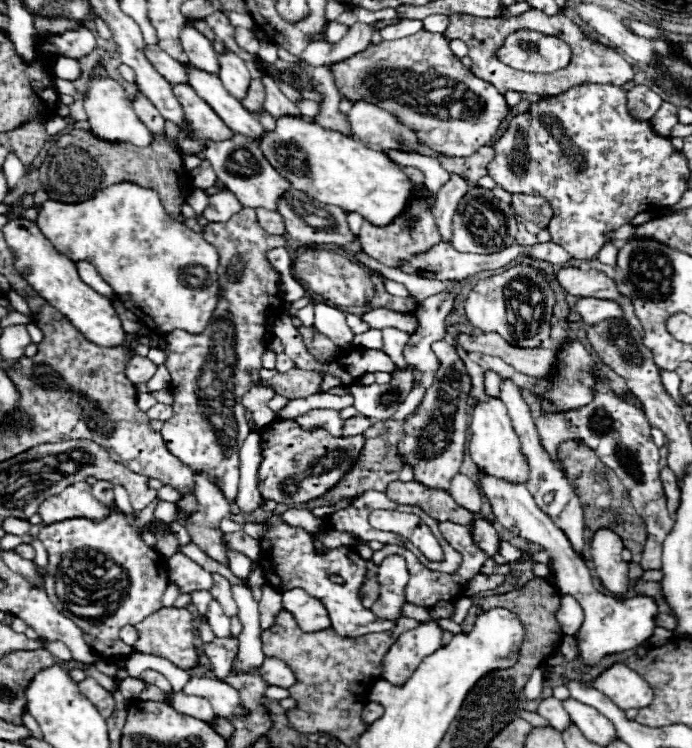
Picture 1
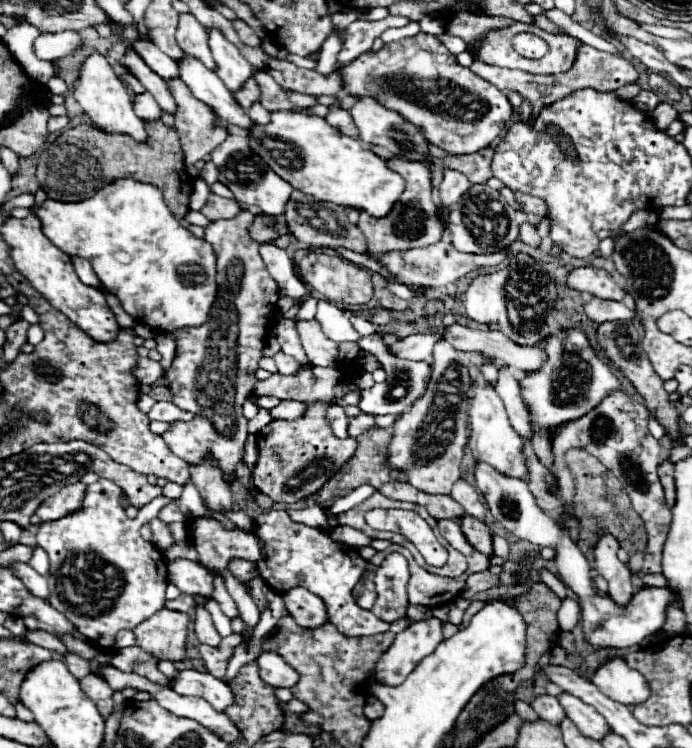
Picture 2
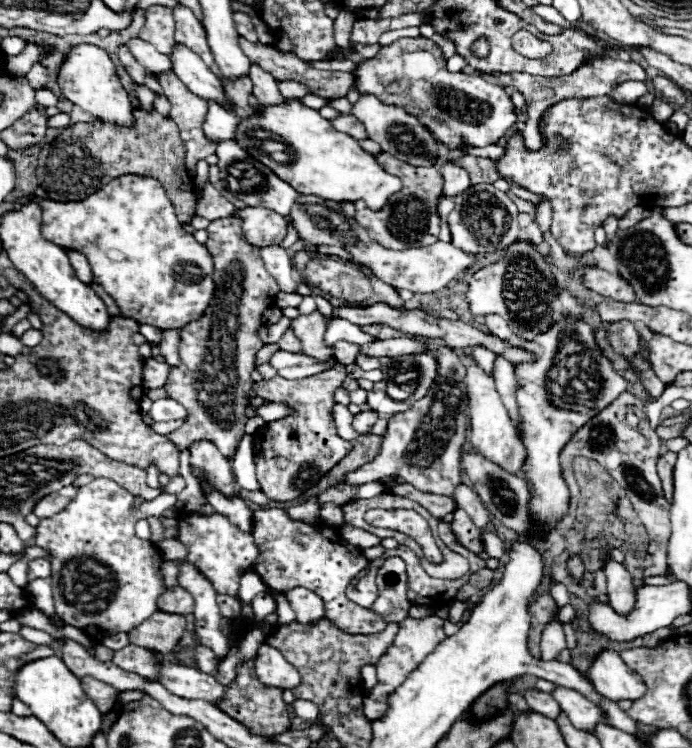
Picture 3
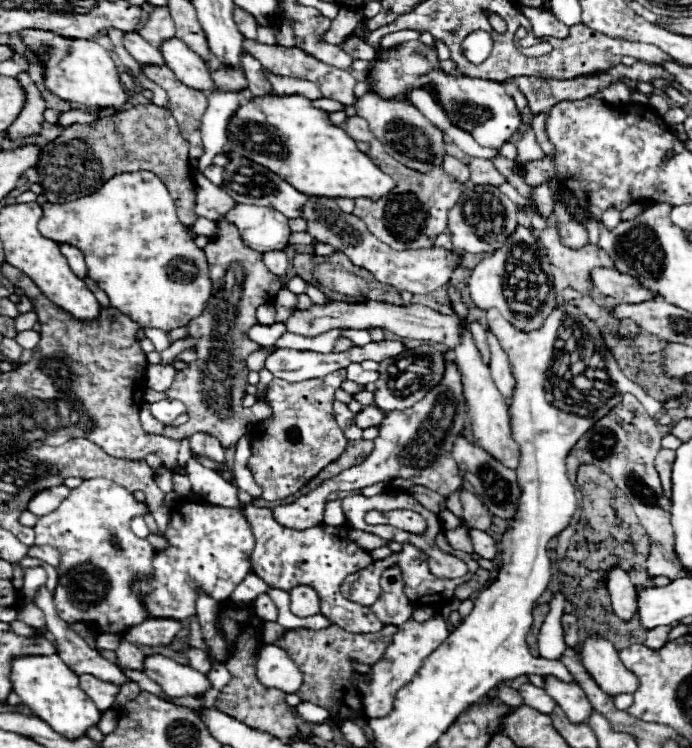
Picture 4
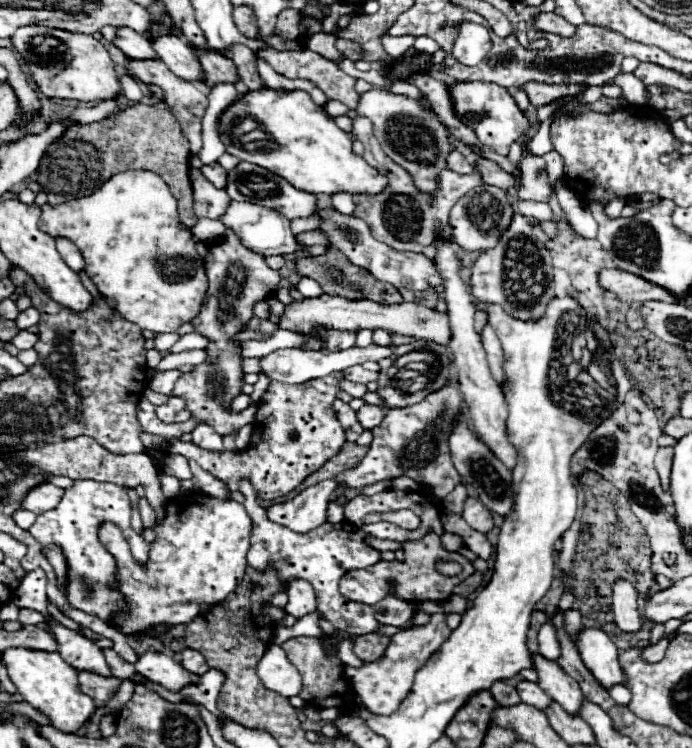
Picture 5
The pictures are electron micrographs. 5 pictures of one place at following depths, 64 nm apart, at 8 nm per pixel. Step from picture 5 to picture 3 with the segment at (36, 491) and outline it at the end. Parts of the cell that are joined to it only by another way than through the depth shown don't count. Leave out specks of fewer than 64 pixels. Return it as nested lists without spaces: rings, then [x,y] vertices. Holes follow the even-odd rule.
[[[70,484],[70,486],[66,486],[66,488],[60,488],[58,492],[42,498],[42,500],[34,506],[34,514],[36,514],[38,518],[50,518],[50,516],[62,512],[62,510],[66,508],[66,504],[68,504],[70,500],[74,500],[76,492],[78,492],[78,486],[74,486],[74,484]]]

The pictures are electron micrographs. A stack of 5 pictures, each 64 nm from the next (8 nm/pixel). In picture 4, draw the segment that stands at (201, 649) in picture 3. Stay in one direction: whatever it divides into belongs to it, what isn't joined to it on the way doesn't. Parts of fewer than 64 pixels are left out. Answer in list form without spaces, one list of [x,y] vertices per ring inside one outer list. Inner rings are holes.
[[[190,648],[188,650],[188,660],[190,660],[190,666],[196,668],[198,672],[202,672],[202,674],[208,674],[210,668],[212,668],[210,656],[200,648]]]

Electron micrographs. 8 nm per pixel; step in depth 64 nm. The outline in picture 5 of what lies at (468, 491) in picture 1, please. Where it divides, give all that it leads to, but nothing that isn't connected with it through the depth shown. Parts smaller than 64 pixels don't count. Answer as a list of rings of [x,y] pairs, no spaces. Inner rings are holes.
[[[466,498],[464,500],[464,512],[462,512],[462,518],[468,522],[470,528],[486,534],[488,530],[494,528],[494,518],[492,518],[492,512],[476,498]]]

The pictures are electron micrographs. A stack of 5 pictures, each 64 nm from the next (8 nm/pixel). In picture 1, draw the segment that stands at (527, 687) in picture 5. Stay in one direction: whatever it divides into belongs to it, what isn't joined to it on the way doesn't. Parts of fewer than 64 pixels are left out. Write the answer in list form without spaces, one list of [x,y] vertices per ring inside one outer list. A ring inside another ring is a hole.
[[[544,698],[544,700],[540,700],[536,712],[542,718],[546,718],[554,728],[558,728],[560,732],[564,732],[570,726],[570,722],[572,722],[568,712],[564,710],[564,706],[562,706],[562,702],[558,698]]]

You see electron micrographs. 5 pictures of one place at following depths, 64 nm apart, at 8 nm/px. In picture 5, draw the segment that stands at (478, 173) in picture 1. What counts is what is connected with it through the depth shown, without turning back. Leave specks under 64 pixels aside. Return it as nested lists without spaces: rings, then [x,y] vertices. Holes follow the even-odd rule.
[[[478,158],[476,164],[474,164],[474,168],[480,172],[484,184],[498,186],[498,188],[502,188],[502,190],[506,190],[506,188],[510,188],[510,186],[516,186],[516,184],[514,184],[514,178],[512,178],[510,174],[502,172],[502,170],[498,168],[498,164],[494,164],[492,160]]]

